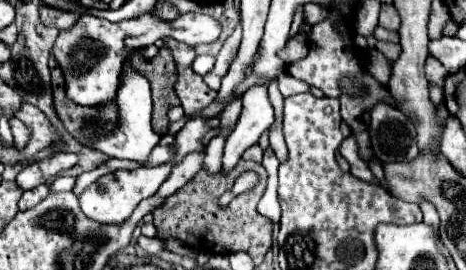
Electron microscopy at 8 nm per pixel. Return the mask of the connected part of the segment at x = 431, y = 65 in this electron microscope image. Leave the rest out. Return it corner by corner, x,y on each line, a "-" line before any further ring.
430,55
430,57
426,59
426,77
428,77
428,81
430,81
430,83
436,83
438,87
442,87
446,75
448,75
448,71
444,69
444,65
442,65
436,57

